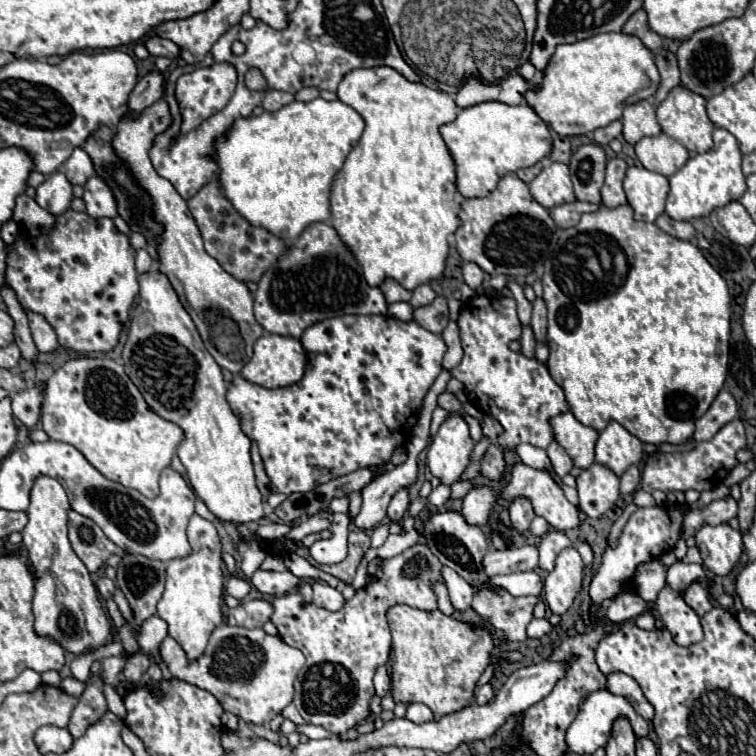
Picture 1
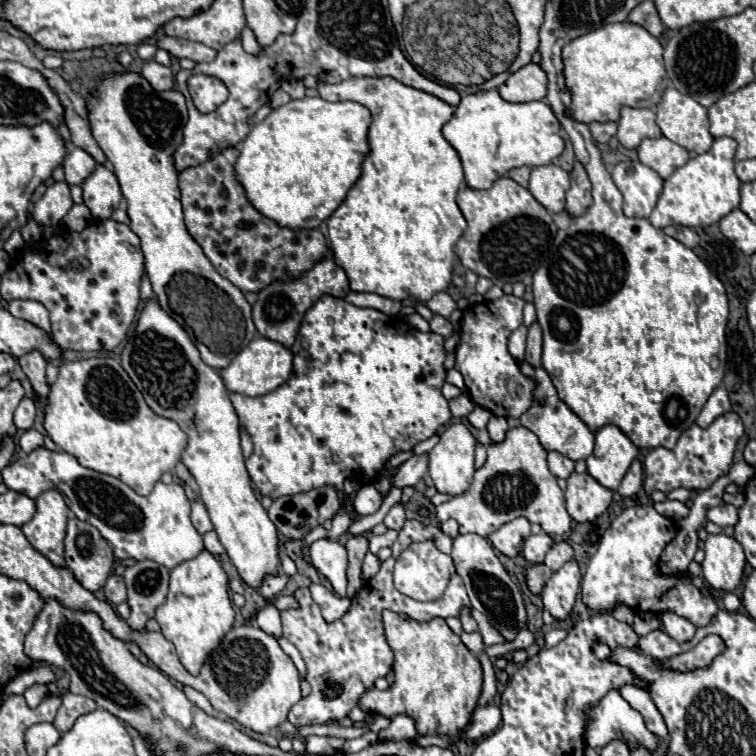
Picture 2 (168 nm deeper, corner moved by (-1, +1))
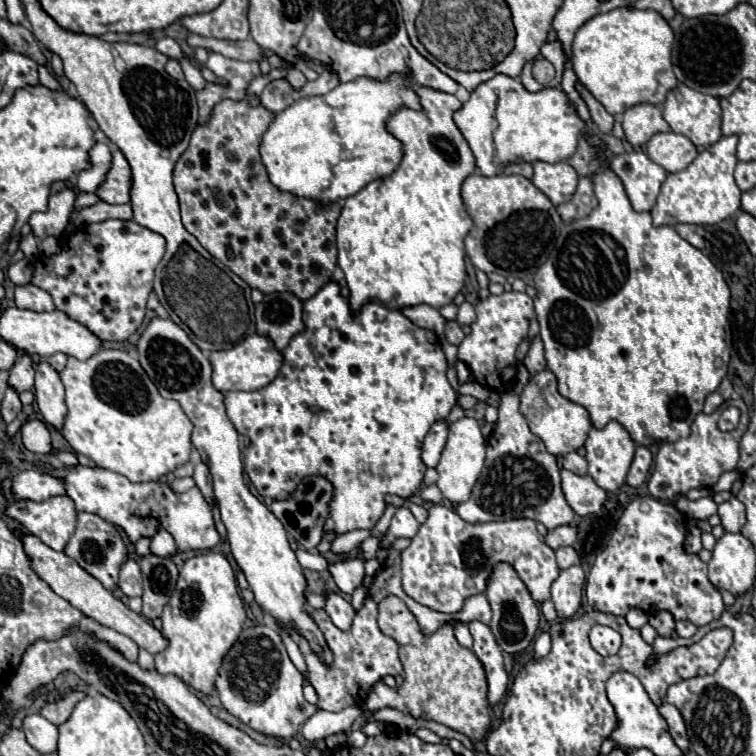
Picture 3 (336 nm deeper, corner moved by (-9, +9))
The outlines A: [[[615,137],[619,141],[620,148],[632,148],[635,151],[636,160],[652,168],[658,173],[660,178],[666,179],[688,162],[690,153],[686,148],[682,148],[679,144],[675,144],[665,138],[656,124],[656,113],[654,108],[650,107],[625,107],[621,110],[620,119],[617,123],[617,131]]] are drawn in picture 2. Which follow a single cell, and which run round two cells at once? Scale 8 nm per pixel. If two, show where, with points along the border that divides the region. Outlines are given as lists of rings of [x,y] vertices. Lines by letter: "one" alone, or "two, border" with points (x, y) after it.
A: two, border (663, 135), (655, 138), (647, 137), (634, 150)

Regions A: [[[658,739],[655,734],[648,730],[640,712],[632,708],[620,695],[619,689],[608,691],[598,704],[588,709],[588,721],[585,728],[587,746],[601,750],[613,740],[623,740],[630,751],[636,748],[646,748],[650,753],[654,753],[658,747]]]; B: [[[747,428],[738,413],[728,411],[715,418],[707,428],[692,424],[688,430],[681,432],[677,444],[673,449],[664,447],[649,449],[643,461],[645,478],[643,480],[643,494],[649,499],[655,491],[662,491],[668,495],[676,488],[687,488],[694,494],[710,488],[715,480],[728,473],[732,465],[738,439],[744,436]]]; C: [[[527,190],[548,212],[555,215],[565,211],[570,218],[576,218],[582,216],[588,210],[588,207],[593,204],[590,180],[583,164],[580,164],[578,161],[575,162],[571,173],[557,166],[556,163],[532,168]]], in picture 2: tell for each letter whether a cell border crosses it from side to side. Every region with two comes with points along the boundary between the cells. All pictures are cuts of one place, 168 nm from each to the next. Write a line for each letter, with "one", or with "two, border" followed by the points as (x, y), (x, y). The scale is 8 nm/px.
A: one
B: one
C: two, border (569, 173), (570, 184), (564, 195), (565, 210)

